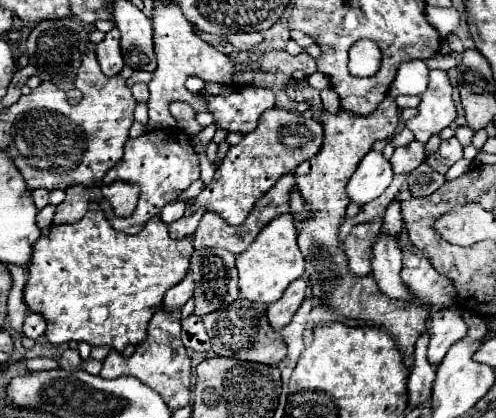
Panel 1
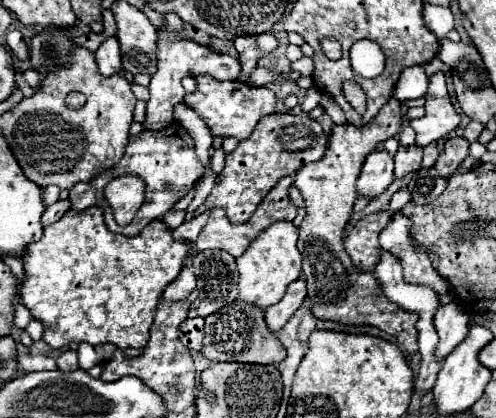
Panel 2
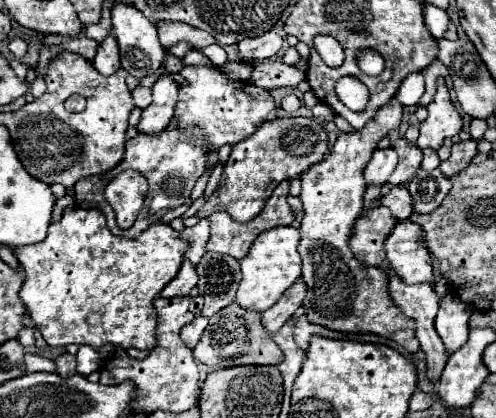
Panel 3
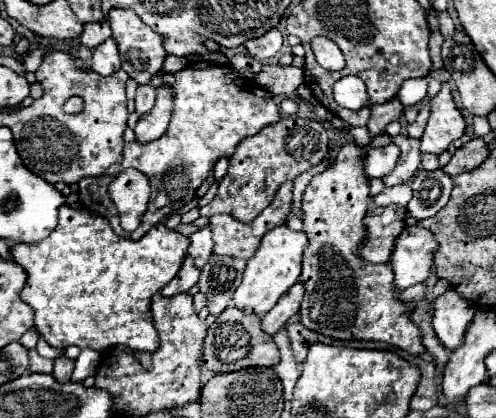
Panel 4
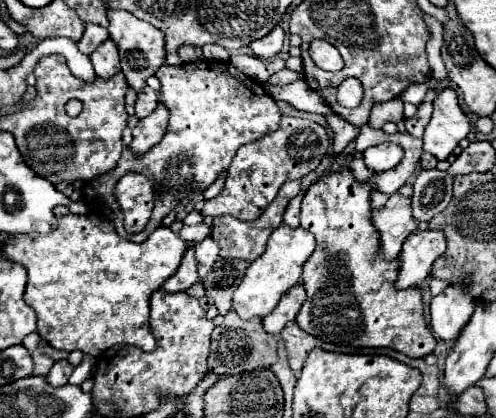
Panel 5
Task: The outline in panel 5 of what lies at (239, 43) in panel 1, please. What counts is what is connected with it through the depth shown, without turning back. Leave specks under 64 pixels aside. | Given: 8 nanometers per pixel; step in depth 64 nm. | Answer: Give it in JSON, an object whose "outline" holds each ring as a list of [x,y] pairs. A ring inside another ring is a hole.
{"outline":[[[278,24],[268,36],[264,36],[264,38],[260,38],[260,40],[254,40],[254,42],[250,44],[250,50],[252,50],[258,58],[262,58],[262,60],[270,60],[270,58],[274,58],[274,56],[280,54],[282,42],[284,42],[284,30],[282,30],[282,26]]]}

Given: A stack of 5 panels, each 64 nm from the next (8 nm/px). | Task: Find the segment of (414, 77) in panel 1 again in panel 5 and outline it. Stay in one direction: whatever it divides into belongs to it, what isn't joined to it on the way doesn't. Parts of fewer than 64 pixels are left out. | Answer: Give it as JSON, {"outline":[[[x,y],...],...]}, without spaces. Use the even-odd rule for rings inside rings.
{"outline":[[[412,84],[408,90],[404,90],[404,94],[400,96],[404,102],[410,102],[410,104],[420,104],[426,96],[426,84]]]}

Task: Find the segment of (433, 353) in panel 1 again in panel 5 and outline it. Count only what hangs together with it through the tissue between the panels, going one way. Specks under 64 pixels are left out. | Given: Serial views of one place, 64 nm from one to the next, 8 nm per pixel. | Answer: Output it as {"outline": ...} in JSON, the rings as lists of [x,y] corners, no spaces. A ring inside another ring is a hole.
{"outline":[[[450,284],[430,302],[432,332],[448,346],[452,346],[460,336],[460,330],[470,320],[474,306],[476,300],[468,294],[466,288],[460,288],[460,284]]]}

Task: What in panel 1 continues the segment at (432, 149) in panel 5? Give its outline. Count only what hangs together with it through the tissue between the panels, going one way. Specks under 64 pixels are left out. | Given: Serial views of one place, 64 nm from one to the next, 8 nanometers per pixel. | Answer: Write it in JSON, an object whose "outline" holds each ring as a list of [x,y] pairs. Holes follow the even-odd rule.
{"outline":[[[430,70],[430,84],[428,84],[428,90],[422,94],[418,116],[408,120],[406,126],[414,132],[418,142],[426,144],[430,136],[440,134],[456,118],[458,118],[458,112],[452,100],[452,86],[446,72]]]}

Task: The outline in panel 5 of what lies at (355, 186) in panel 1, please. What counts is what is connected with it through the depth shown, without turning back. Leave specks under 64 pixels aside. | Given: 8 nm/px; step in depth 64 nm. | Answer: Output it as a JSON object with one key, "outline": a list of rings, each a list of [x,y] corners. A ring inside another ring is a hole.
{"outline":[[[392,142],[372,146],[372,148],[364,150],[364,154],[362,154],[366,166],[372,172],[384,172],[384,170],[398,166],[402,156],[404,156],[404,150],[398,144],[392,144]]]}

